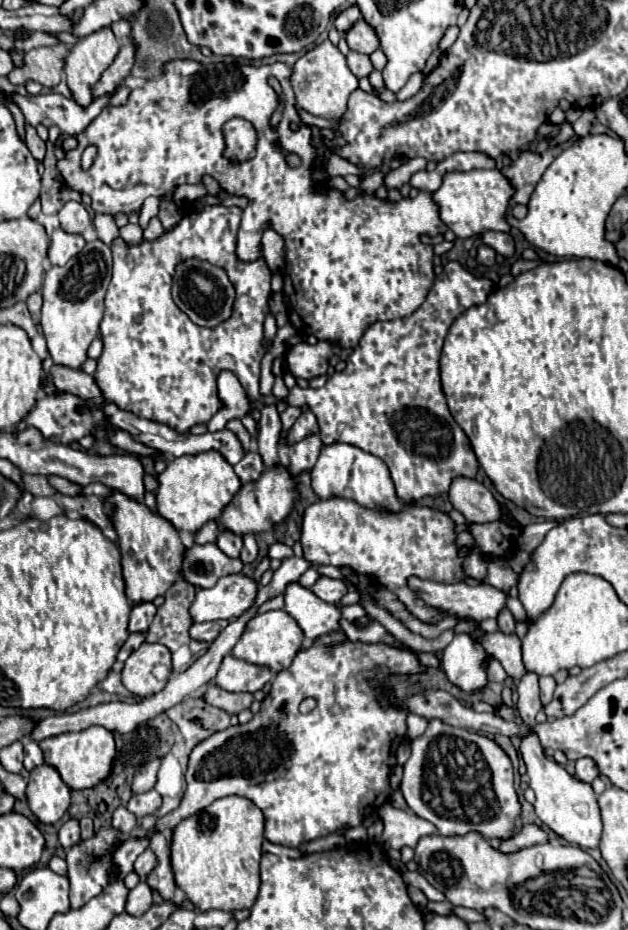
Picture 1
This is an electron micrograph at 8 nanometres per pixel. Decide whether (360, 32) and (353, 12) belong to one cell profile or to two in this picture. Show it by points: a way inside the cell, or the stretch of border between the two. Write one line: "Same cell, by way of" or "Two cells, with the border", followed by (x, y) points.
Two cells, with the border (344, 36), (346, 35), (346, 32), (349, 32), (350, 28), (353, 27), (353, 25), (360, 18), (362, 18)

